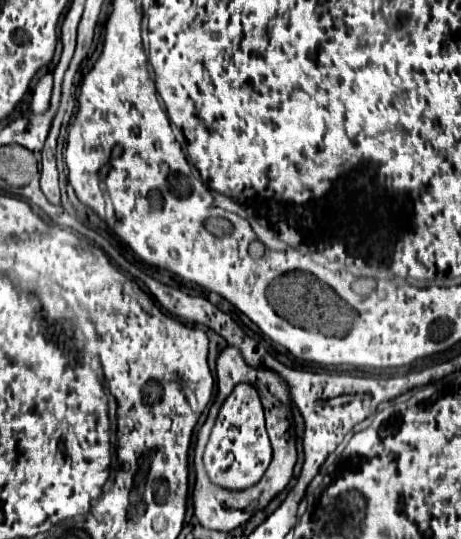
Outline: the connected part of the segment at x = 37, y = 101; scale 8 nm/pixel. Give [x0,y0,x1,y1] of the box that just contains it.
[32,73,52,115]

